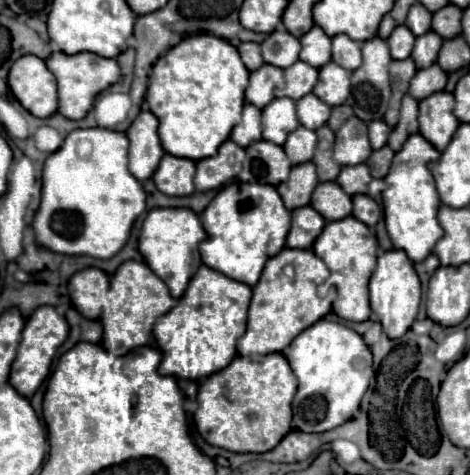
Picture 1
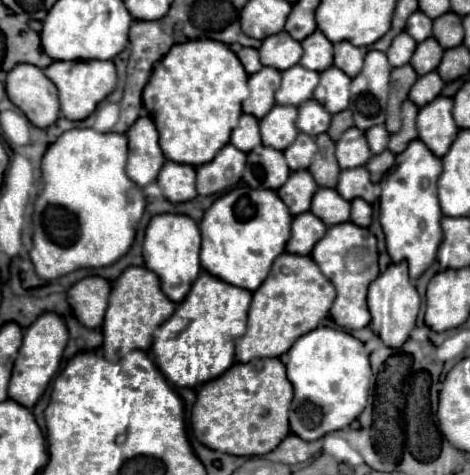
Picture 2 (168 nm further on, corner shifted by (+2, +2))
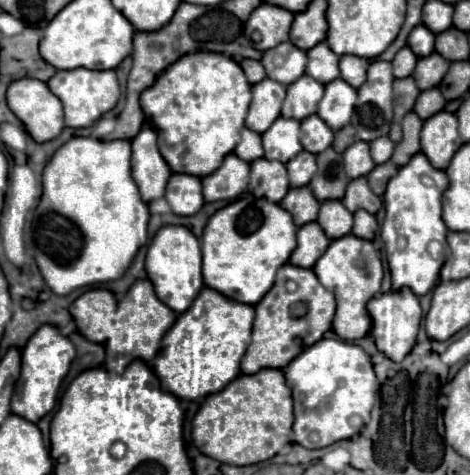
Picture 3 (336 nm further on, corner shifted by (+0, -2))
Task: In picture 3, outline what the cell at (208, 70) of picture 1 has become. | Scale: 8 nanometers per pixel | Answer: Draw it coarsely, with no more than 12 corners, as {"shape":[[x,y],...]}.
{"shape":[[178,59],[140,97],[170,169],[234,151],[250,101],[238,63]]}

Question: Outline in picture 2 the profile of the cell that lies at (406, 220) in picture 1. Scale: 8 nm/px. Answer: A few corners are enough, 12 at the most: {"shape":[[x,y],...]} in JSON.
{"shape":[[420,139],[380,181],[382,229],[410,279],[442,241],[442,161]]}

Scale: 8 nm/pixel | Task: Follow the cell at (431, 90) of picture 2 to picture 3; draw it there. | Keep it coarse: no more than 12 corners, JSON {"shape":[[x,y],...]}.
{"shape":[[434,87],[422,91],[414,113],[424,121],[442,111],[446,101]]}

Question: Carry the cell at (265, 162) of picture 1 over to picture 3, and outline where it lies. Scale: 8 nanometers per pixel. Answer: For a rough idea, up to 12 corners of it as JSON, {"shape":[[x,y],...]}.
{"shape":[[280,161],[250,163],[250,191],[280,203],[290,189]]}

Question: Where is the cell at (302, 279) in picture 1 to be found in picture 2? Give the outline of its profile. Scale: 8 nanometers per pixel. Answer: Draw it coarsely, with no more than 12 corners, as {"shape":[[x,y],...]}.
{"shape":[[284,251],[252,295],[236,361],[280,357],[320,325],[334,285]]}

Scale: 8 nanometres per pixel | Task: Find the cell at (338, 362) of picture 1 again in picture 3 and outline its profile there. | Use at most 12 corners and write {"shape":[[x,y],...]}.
{"shape":[[320,339],[282,369],[294,441],[354,437],[378,395],[362,347]]}

